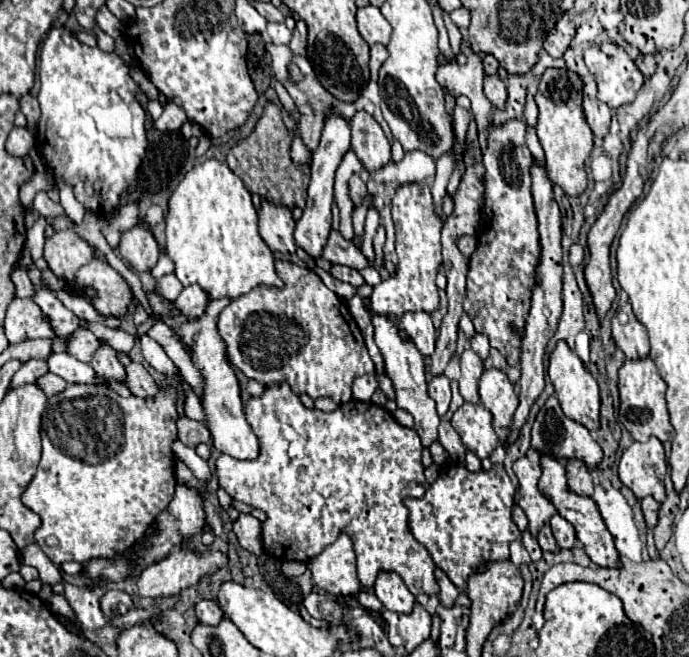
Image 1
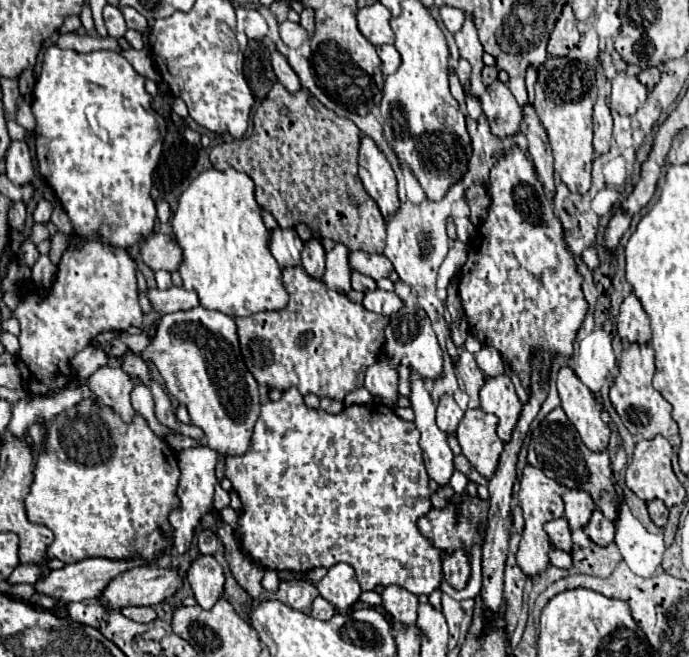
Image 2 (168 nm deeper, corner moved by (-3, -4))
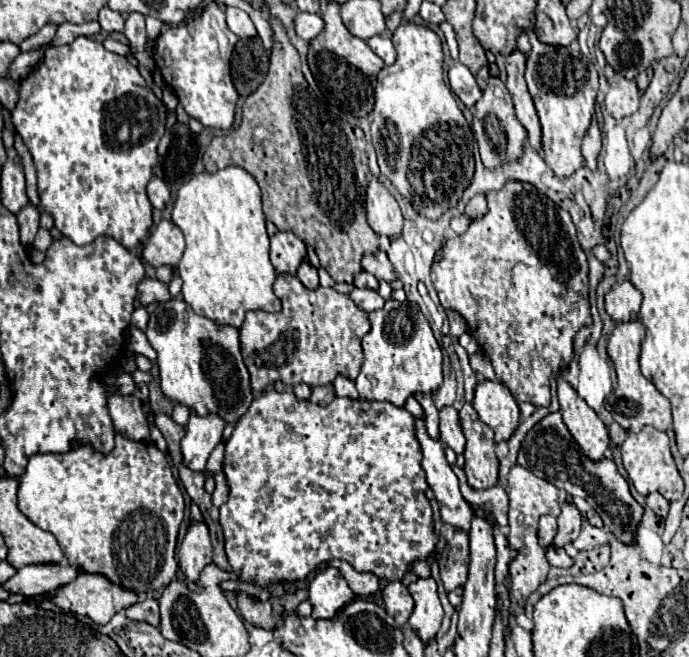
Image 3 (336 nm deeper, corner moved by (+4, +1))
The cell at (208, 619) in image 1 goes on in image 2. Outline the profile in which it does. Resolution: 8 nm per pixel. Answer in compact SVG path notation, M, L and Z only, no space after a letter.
M198 555L188 567L188 583L200 607L210 609L224 589L224 571L214 555Z

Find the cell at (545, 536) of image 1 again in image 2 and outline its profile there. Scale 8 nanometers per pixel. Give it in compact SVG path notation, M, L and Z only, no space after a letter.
M556 547L550 549L550 563L560 569L570 569L572 567L572 555L566 551L560 551Z

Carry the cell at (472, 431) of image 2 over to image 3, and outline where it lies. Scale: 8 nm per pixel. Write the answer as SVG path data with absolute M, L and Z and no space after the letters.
M465 404L459 410L459 420L461 420L463 434L467 438L465 452L463 452L467 482L473 488L495 486L499 476L499 460L495 456L493 430L479 420L471 404Z

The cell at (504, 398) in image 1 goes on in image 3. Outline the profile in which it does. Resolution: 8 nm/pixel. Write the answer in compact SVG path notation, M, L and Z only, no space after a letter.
M497 380L477 384L473 408L479 418L495 430L495 442L509 440L519 424L519 406L507 386Z

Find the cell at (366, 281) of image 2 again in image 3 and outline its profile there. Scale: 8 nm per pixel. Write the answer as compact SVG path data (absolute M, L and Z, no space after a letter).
M359 272L359 274L355 276L353 284L355 284L357 288L373 288L373 290L377 290L377 286L379 286L377 278L375 278L373 274L369 274L369 272Z

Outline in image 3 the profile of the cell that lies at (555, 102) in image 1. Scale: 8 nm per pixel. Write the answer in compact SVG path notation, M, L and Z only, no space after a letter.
M533 32L529 34L529 42L531 54L527 56L525 80L543 128L543 160L549 164L555 176L567 178L583 166L581 140L595 112L595 96L599 88L597 70L593 68L593 64L589 64L587 58L583 60L579 52L577 56L573 56L565 46L543 44Z

